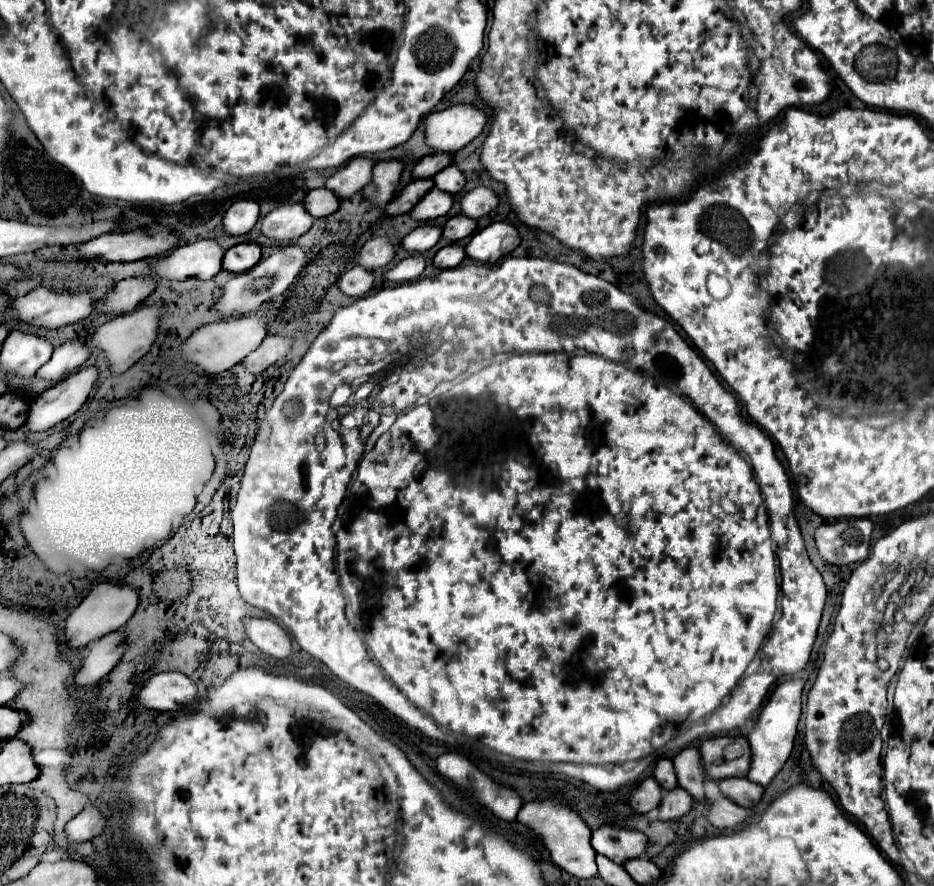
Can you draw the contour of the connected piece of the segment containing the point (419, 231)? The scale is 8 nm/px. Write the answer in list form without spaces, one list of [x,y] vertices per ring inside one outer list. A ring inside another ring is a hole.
[[[425,224],[425,226],[415,228],[411,234],[407,234],[401,240],[401,248],[407,252],[427,252],[429,248],[437,244],[439,238],[441,238],[441,228]]]

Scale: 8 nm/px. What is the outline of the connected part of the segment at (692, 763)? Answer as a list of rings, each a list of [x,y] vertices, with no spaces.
[[[693,746],[681,750],[681,752],[673,758],[673,766],[675,766],[675,774],[677,774],[679,786],[685,788],[695,800],[705,800],[703,784],[707,782],[707,778],[703,776],[699,750],[693,748]]]

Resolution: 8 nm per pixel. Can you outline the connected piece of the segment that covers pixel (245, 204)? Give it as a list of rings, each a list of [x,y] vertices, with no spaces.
[[[237,200],[225,212],[221,226],[229,236],[243,236],[255,226],[257,220],[259,220],[259,204],[255,204],[255,200]]]

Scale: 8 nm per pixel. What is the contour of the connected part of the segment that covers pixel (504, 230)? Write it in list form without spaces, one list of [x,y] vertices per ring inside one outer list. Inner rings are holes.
[[[493,222],[471,236],[471,242],[465,246],[465,254],[477,262],[495,264],[501,256],[511,254],[519,242],[521,238],[515,226],[507,222]]]

